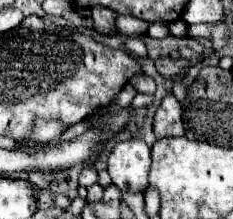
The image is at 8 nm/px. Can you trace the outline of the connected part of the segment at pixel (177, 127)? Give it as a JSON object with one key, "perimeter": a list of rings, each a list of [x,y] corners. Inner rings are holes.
{"perimeter":[[[168,94],[160,108],[154,114],[154,134],[156,138],[164,136],[184,136],[184,124],[182,124],[182,108],[178,100]]]}

